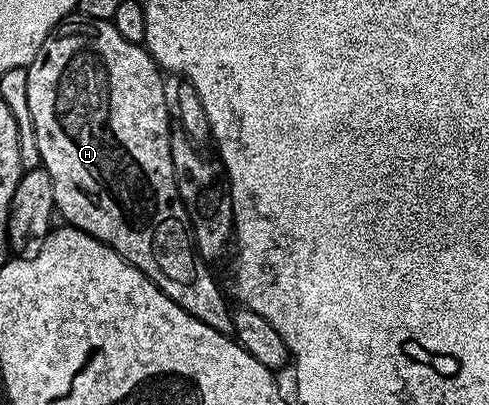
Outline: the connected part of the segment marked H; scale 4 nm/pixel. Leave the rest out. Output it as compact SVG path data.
M69 17L63 23L59 23L56 28L42 41L42 49L34 57L32 64L27 67L28 80L26 81L26 97L30 97L30 117L34 117L34 133L38 137L38 153L43 170L50 173L50 181L54 185L54 201L56 211L65 224L77 227L79 231L85 231L90 237L102 241L110 249L117 251L122 258L130 265L134 265L150 282L157 287L170 301L174 301L190 317L198 317L210 329L226 336L232 335L232 314L230 306L224 300L224 295L220 292L218 284L212 280L212 275L202 266L198 258L192 241L192 228L188 226L188 214L180 200L178 185L174 181L174 161L170 153L172 144L173 124L168 124L170 119L170 95L164 92L164 79L156 62L141 44L131 43L115 27L112 21L106 19L85 19L83 17Z

